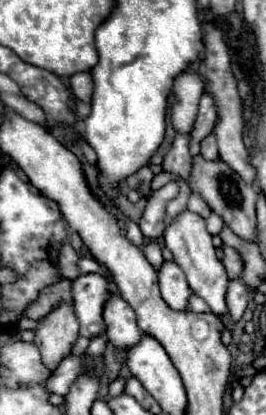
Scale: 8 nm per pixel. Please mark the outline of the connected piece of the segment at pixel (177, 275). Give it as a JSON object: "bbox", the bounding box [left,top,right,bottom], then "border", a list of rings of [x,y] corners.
{"bbox":[157,261,191,311],"border":[[[165,261],[161,269],[157,271],[159,275],[159,289],[161,297],[167,301],[167,305],[175,311],[185,311],[187,309],[187,299],[191,295],[191,289],[187,285],[187,279],[179,265],[175,261]]]}

